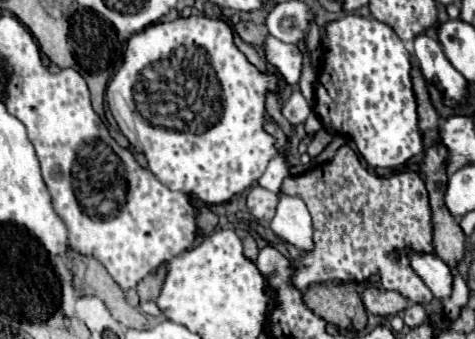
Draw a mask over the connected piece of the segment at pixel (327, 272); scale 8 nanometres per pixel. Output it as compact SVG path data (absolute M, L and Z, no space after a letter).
M343 146L343 148L339 148L339 152L335 154L335 158L329 164L317 166L309 174L287 176L283 180L283 192L289 196L303 198L303 202L307 204L309 214L313 218L313 230L315 230L313 232L313 244L315 244L313 250L303 252L303 256L295 262L299 270L293 270L293 278L291 278L293 288L305 292L305 288L315 282L333 282L333 280L363 282L371 274L379 272L383 288L399 292L411 304L429 304L433 300L431 290L409 268L409 258L401 256L397 259L395 256L395 252L405 246L413 248L415 252L435 253L431 242L431 210L429 210L429 202L427 202L427 190L425 190L425 184L419 178L419 174L401 172L401 174L393 174L389 178L373 176L359 162L357 154L349 146Z

